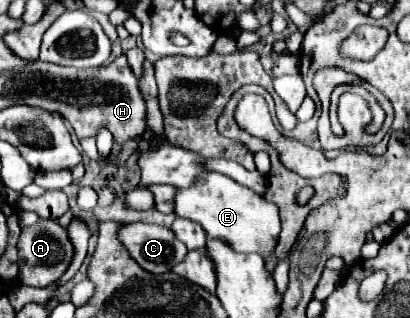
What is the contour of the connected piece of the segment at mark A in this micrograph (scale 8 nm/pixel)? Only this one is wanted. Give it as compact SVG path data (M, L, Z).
M39 220L33 226L25 226L21 230L17 250L19 250L19 282L35 288L47 288L49 284L57 282L57 278L61 278L73 256L73 246L67 238L67 232L59 226L57 220Z

